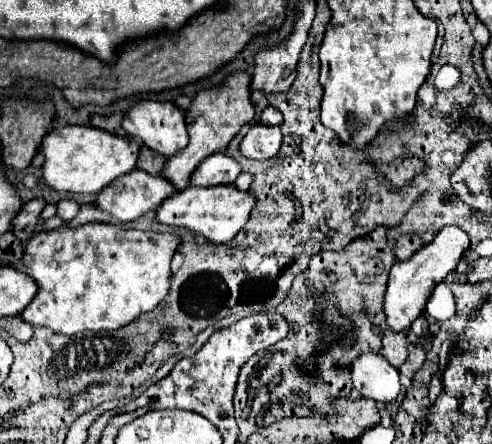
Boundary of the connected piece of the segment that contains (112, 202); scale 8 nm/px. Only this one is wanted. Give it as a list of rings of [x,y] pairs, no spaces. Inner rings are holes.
[[[133,169],[121,177],[117,177],[115,181],[111,181],[107,187],[103,187],[97,201],[95,201],[95,207],[117,217],[119,221],[133,221],[133,219],[145,215],[147,211],[155,211],[175,191],[177,189],[169,181],[165,181],[163,177],[153,177],[141,169]]]

